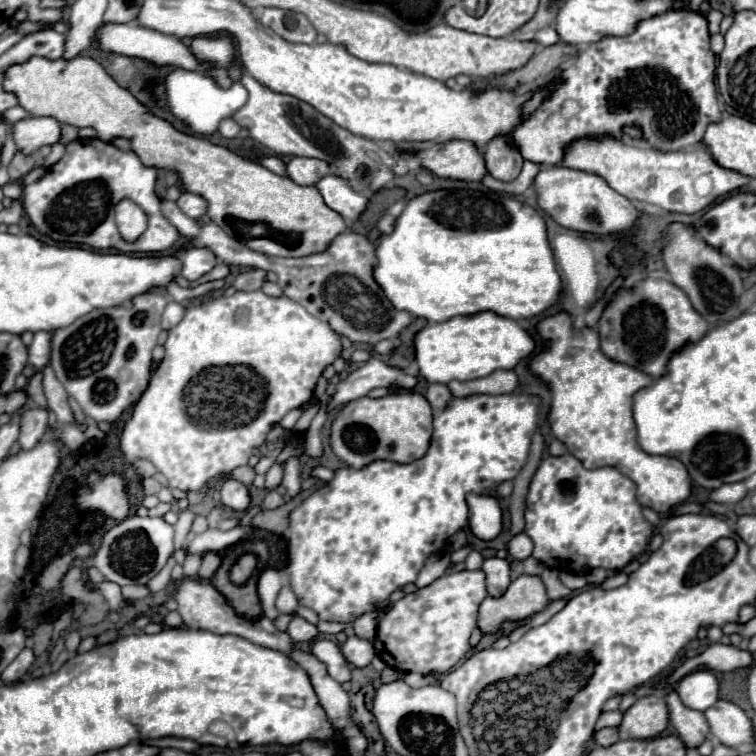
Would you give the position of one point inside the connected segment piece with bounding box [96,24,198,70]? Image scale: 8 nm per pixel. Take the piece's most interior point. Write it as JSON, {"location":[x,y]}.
{"location":[129,39]}

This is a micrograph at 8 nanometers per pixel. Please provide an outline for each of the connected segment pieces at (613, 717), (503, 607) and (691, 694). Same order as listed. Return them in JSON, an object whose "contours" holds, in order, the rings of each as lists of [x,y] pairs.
{"contours":[[[[605,711],[596,722],[594,733],[606,727],[618,727],[622,721],[623,714],[619,711]]],[[[522,574],[516,578],[502,598],[486,596],[478,612],[478,628],[484,634],[498,632],[504,622],[528,618],[548,606],[544,582],[538,576]]],[[[710,670],[690,672],[678,682],[676,692],[686,708],[704,712],[718,702],[718,680]]]]}

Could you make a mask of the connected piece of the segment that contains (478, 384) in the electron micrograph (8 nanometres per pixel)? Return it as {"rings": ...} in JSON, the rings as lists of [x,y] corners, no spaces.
{"rings":[[[496,370],[490,376],[476,380],[454,380],[448,386],[456,398],[466,398],[474,394],[510,394],[518,386],[518,376],[514,370]]]}

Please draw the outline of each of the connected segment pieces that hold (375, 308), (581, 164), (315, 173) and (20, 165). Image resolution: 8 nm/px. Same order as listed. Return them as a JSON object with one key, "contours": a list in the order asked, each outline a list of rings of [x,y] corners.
{"contours":[[[[162,200],[162,214],[164,218],[186,238],[196,240],[200,238],[202,246],[210,248],[222,262],[234,264],[234,266],[254,266],[262,270],[272,270],[280,276],[280,288],[288,298],[294,298],[298,304],[306,306],[310,314],[316,318],[322,318],[338,330],[338,334],[350,338],[352,342],[370,344],[384,338],[398,340],[400,332],[414,320],[412,314],[404,310],[396,310],[392,302],[386,298],[382,288],[374,280],[374,266],[376,266],[376,246],[362,234],[356,234],[352,230],[340,234],[326,252],[312,254],[306,258],[276,258],[258,254],[246,246],[242,246],[240,240],[230,238],[220,226],[202,224],[198,228],[198,222],[182,214],[172,200]]],[[[614,136],[582,138],[578,142],[572,142],[566,148],[562,166],[598,174],[610,184],[610,188],[626,198],[656,204],[668,212],[680,214],[696,214],[708,208],[714,200],[750,184],[752,180],[736,170],[722,168],[716,164],[712,154],[702,148],[688,152],[660,152],[652,148],[638,148],[636,144],[630,146],[630,142]]],[[[292,158],[286,166],[286,174],[300,186],[314,186],[330,174],[330,166],[316,158]]],[[[16,154],[14,160],[10,162],[10,176],[12,180],[20,180],[24,178],[32,168],[34,168],[36,160],[32,156],[24,156],[24,154]]]]}

